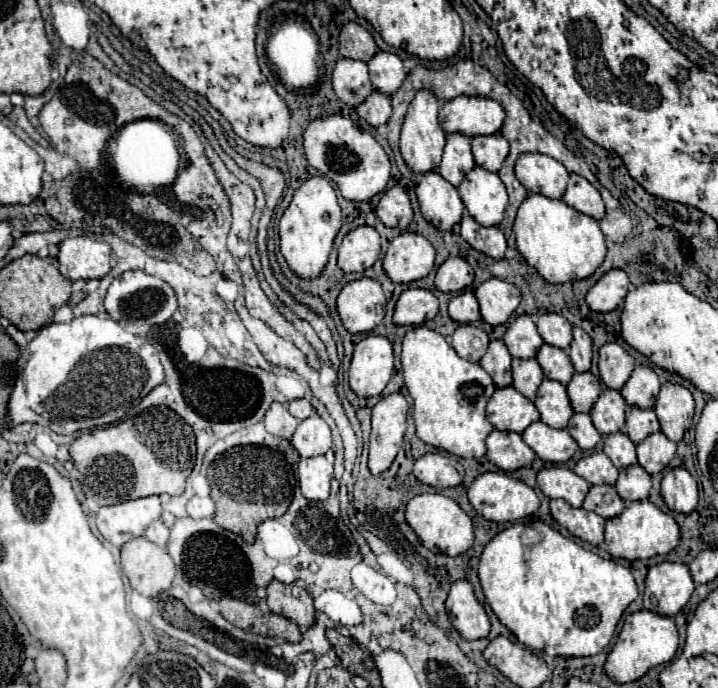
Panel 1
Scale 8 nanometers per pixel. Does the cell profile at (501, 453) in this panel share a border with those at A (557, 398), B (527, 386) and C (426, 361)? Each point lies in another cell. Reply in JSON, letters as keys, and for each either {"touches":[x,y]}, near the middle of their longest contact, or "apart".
{"A":"apart","B":"apart","C":{"touches":[485,441]}}

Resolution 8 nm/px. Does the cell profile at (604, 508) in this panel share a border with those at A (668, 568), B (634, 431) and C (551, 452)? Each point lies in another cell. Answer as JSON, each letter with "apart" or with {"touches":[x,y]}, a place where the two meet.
{"A":"apart","B":"apart","C":"apart"}

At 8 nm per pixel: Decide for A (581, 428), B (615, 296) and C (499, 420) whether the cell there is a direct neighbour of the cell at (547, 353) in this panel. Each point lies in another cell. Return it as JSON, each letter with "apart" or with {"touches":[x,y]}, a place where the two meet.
{"A":"apart","B":"apart","C":"apart"}

